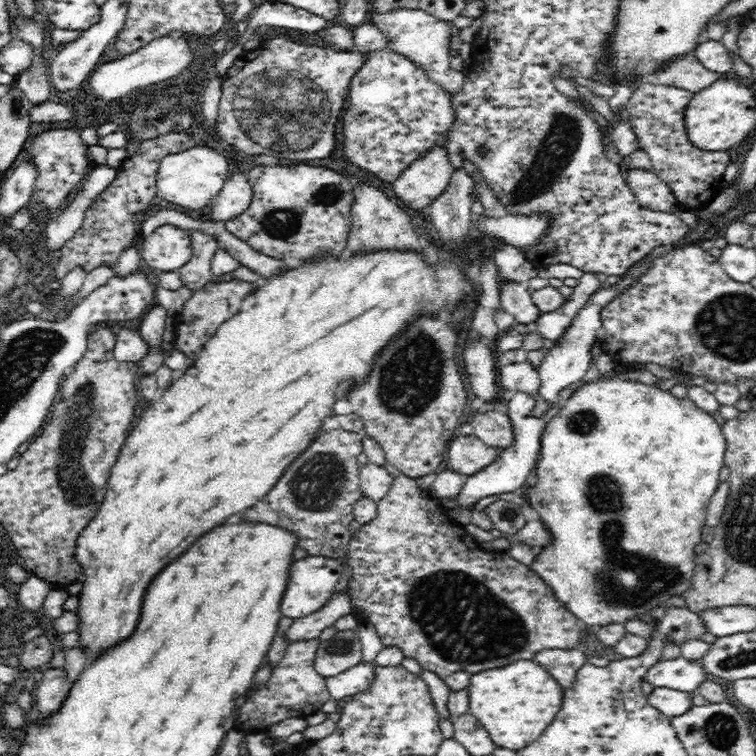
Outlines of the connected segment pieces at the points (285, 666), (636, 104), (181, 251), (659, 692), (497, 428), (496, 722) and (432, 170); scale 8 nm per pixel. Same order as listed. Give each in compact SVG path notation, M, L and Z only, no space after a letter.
M319 639L290 643L285 654L280 657L276 667L271 670L270 678L248 697L240 707L235 727L244 733L267 732L270 725L284 719L304 718L321 710L322 704L331 696L326 686L326 679L314 668L314 659L318 650Z
M645 79L631 94L625 108L628 111L626 118L630 119L630 123L634 127L634 133L638 137L639 148L649 155L653 164L651 170L670 187L680 209L700 211L703 207L708 206L712 199L723 190L724 171L731 160L727 150L718 150L716 152L700 150L690 142L685 129L684 117L685 108L692 97L693 93L690 91L674 86L655 85Z
M171 224L159 226L139 243L140 257L146 264L163 272L177 271L193 255L189 231Z
M654 687L647 695L650 705L667 717L684 714L692 706L694 692L686 692L666 687Z
M503 407L486 413L476 413L469 424L474 430L474 436L500 450L510 446L514 441L510 418Z
M517 660L504 668L473 673L467 691L469 713L480 720L497 747L520 750L536 740L562 706L562 686L533 660Z
M434 146L408 165L392 183L392 190L407 208L425 211L446 190L454 172L446 146Z

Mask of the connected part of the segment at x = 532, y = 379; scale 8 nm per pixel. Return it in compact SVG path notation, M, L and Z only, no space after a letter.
M528 361L508 366L498 367L500 370L500 384L507 390L517 390L520 394L538 398L540 378L537 368Z

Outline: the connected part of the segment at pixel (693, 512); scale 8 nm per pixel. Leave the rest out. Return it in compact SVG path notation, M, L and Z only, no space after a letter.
M611 371L601 374L597 379L580 382L566 402L561 404L559 414L546 424L540 438L540 458L534 472L538 481L528 487L528 503L540 515L541 523L551 534L551 541L535 556L531 569L553 590L558 602L561 602L578 620L587 626L606 626L616 623L625 625L629 620L640 618L665 604L672 596L682 596L692 586L694 576L694 548L702 538L702 526L706 520L708 500L720 484L720 468L725 465L724 453L726 438L721 426L715 422L711 413L698 408L688 398L675 398L669 391L664 392L656 385L649 386L641 382L624 378L621 372Z

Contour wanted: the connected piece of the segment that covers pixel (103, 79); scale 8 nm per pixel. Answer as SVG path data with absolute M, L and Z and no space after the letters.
M168 35L152 40L150 44L138 48L136 52L109 61L103 59L100 66L90 74L91 98L114 100L123 98L136 88L148 86L176 76L194 60L192 46L186 36Z

